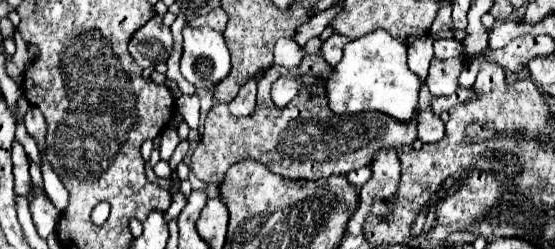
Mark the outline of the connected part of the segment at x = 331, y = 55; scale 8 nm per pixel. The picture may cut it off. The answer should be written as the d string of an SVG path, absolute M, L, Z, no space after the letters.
M333 34L333 36L329 36L329 38L323 42L321 54L323 54L323 58L327 60L327 64L331 64L331 66L339 64L339 60L341 60L341 56L343 56L343 46L345 46L347 42L349 42L349 38L345 38L345 36L341 36L341 34Z

